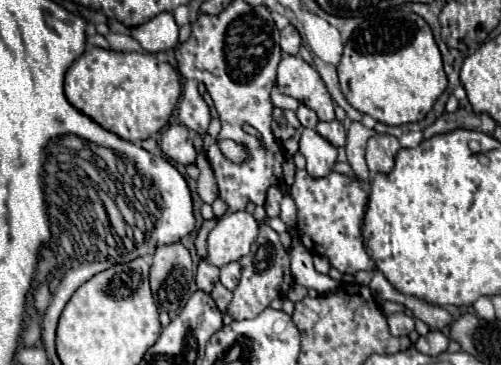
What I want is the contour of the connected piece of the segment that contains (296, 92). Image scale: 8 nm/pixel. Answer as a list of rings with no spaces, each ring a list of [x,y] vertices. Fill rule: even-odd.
[[[284,55],[278,65],[276,85],[284,95],[298,99],[318,113],[320,121],[334,119],[334,101],[318,71],[298,55]]]

